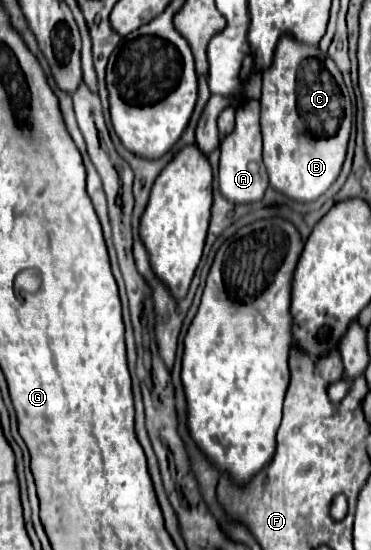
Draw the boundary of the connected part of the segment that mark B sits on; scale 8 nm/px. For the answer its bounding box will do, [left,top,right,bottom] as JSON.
[260,36,350,202]

